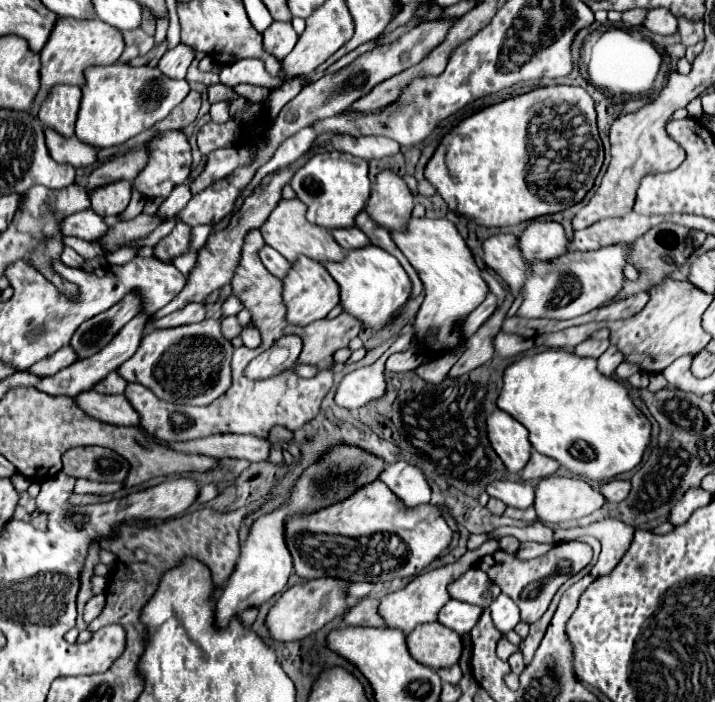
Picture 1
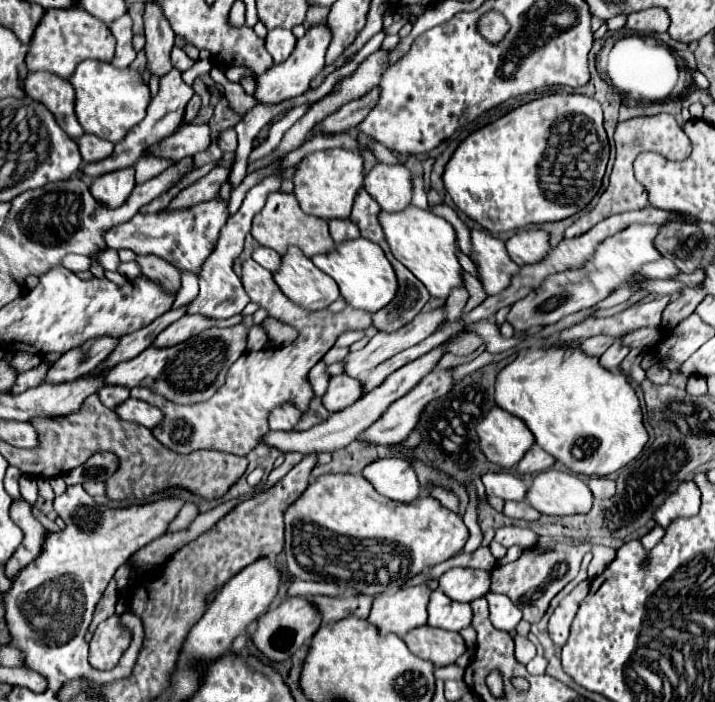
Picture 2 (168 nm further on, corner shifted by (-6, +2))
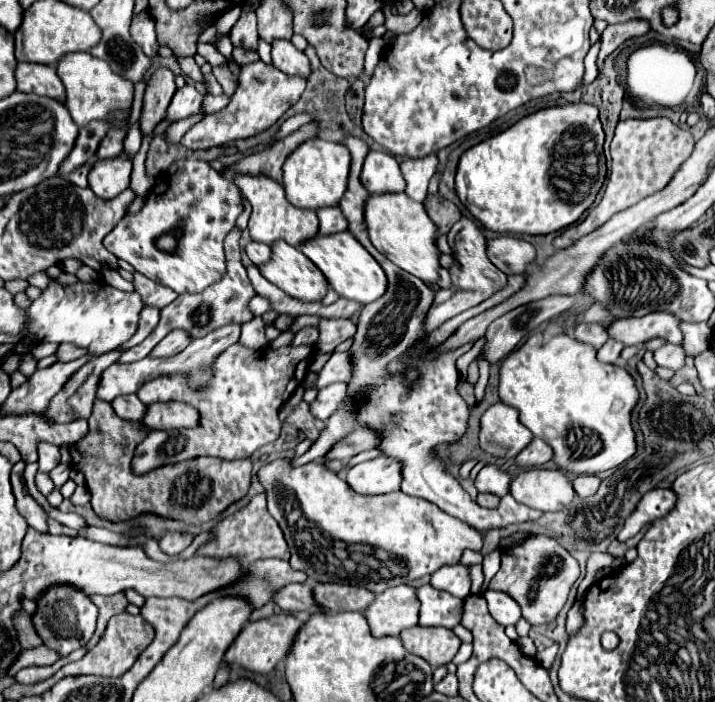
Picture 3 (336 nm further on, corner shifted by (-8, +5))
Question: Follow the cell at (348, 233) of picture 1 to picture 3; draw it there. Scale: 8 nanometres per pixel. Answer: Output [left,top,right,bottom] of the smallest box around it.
[318,207,348,235]

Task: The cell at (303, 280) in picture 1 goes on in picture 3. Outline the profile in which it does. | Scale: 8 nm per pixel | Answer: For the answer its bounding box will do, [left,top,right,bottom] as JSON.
[260,241,330,301]

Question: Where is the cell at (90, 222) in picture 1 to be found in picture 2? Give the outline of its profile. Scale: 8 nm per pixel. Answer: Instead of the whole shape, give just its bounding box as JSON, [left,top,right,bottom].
[104,196,230,274]

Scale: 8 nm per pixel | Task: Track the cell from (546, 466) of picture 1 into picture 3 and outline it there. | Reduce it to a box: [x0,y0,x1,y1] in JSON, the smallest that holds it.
[516,439,552,467]

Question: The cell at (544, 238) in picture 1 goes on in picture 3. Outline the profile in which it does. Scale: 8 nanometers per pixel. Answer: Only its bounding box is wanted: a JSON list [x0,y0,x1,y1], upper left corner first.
[488,235,536,275]

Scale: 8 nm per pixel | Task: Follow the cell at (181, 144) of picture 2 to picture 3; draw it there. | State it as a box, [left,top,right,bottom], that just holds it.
[182,61,306,149]

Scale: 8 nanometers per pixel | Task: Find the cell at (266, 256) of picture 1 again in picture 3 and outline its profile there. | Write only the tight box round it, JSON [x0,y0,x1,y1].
[246,241,272,265]

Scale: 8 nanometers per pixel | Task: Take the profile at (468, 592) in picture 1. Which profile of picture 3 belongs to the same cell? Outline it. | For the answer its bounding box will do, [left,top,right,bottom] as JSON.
[430,563,472,599]

